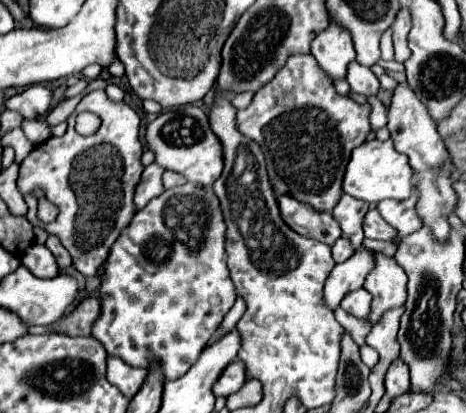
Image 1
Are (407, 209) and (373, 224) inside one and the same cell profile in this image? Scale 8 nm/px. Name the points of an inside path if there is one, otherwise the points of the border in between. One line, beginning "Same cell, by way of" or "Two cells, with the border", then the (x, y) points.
Two cells, with the border (377, 208), (380, 212), (380, 215), (382, 215), (382, 217), (396, 230), (397, 237), (393, 241)

